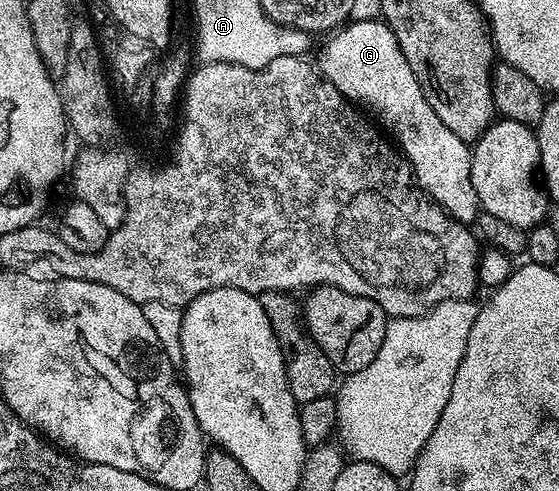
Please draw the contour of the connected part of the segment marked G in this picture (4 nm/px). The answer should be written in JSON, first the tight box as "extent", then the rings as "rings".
{"extent":[321,19,479,222],"rings":[[[381,19],[350,20],[329,39],[321,49],[321,76],[366,114],[374,113],[369,115],[386,130],[390,129],[388,132],[413,168],[416,188],[424,196],[456,221],[476,222],[479,206],[475,187],[471,187],[470,146],[431,111],[431,103],[427,103],[427,95],[423,95],[423,87],[419,87],[419,79],[415,79],[415,71],[411,71],[407,59],[403,59],[403,51],[399,51],[399,43],[389,26]]]}

